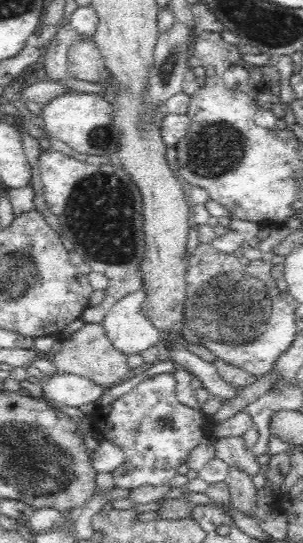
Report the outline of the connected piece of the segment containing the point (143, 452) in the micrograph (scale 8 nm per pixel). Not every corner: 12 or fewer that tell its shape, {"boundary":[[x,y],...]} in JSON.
{"boundary":[[173,373],[111,403],[103,437],[114,487],[163,487],[211,435]]}

